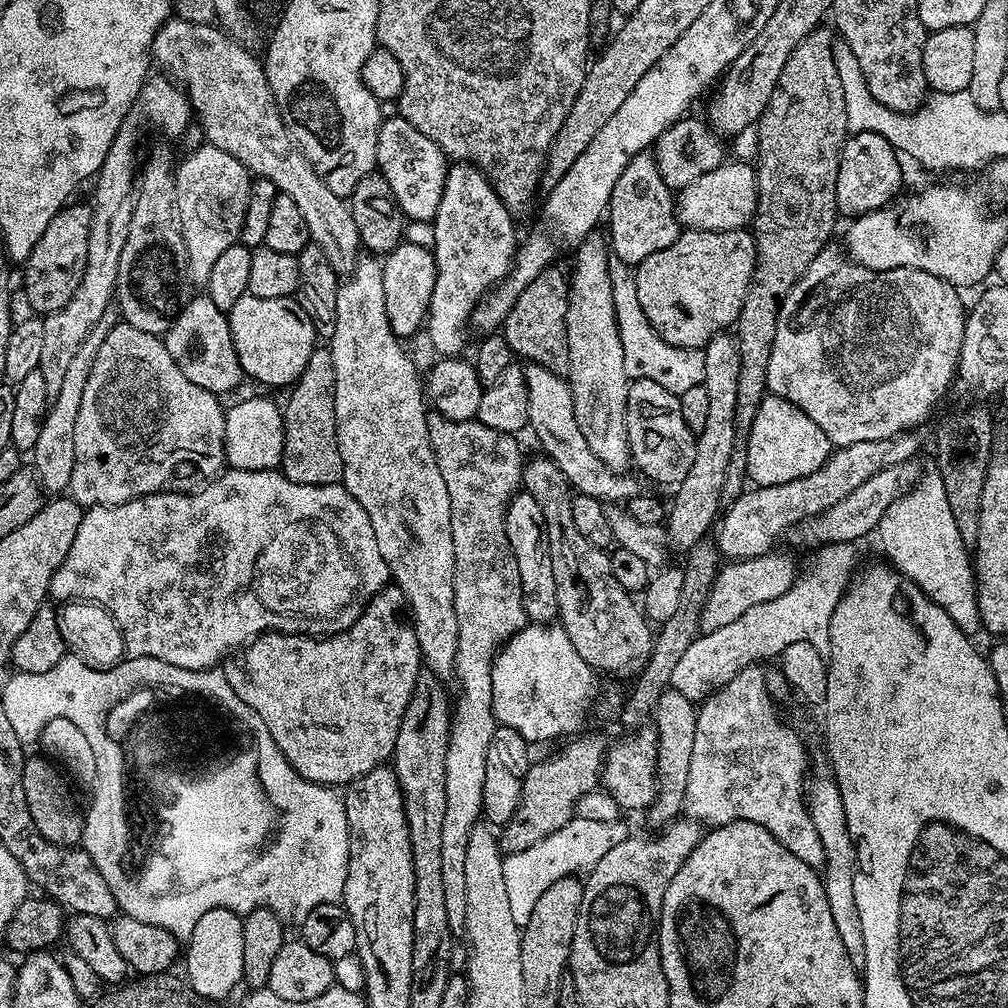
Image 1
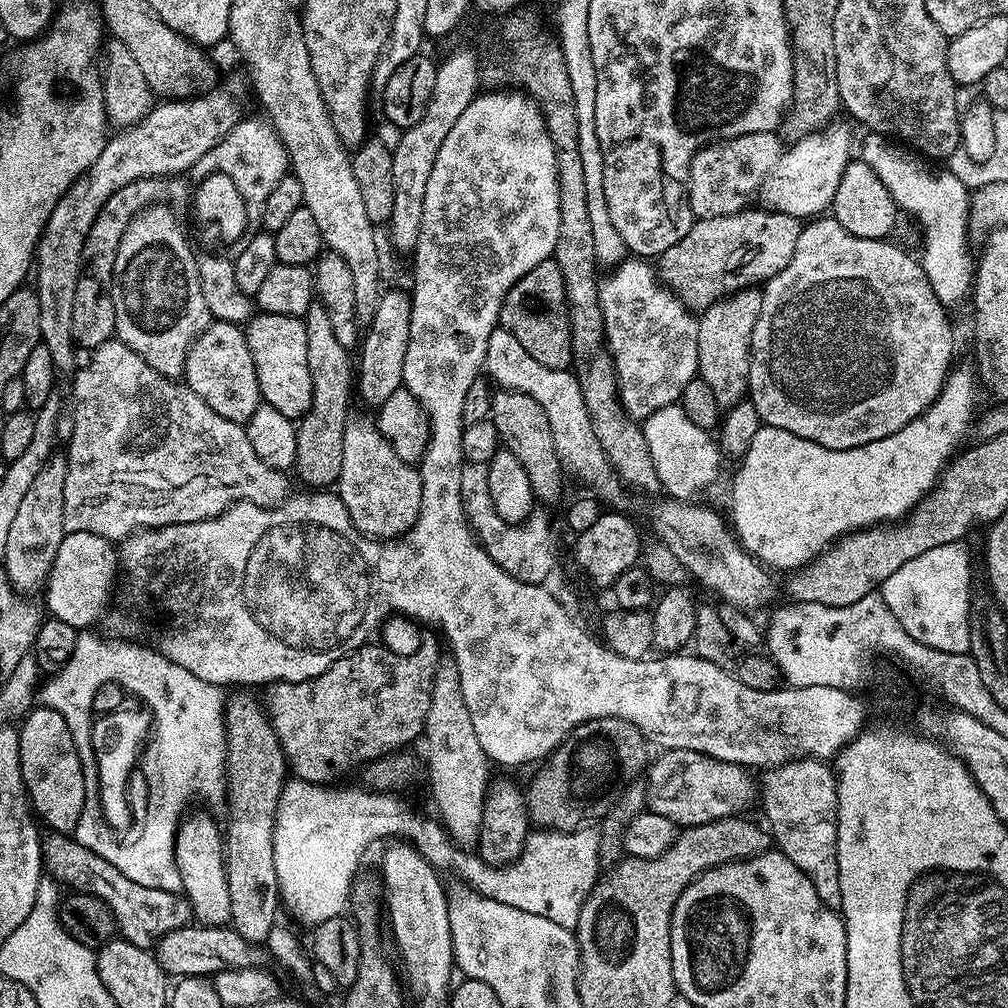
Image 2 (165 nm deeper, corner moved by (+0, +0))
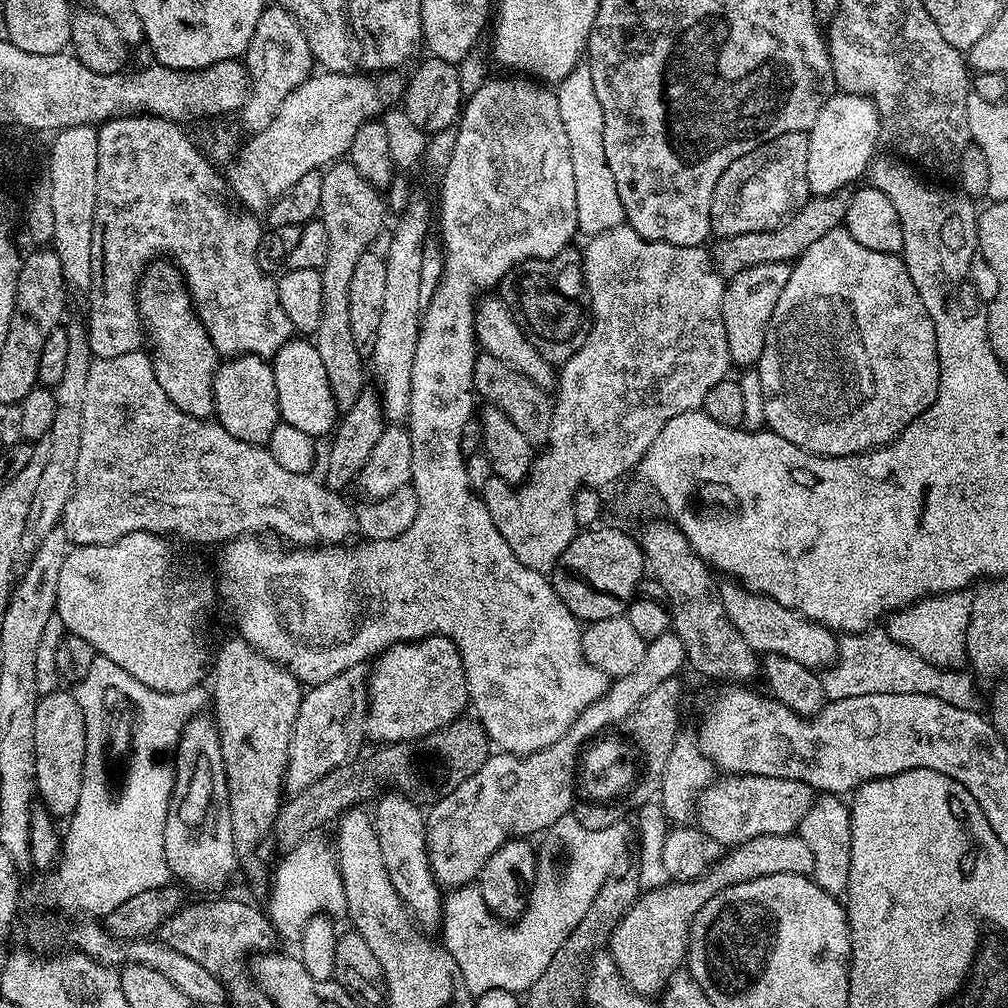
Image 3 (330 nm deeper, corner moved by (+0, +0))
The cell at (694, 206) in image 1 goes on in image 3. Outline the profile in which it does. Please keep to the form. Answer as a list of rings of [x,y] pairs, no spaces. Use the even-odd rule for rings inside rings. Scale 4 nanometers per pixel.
[[[841,91],[838,96],[829,95],[820,107],[818,118],[814,126],[807,133],[808,138],[808,170],[807,175],[812,176],[812,192],[818,196],[831,196],[844,190],[847,184],[858,179],[860,175],[869,171],[870,165],[877,155],[876,143],[881,143],[880,111],[876,108],[875,99],[867,95],[856,95]]]

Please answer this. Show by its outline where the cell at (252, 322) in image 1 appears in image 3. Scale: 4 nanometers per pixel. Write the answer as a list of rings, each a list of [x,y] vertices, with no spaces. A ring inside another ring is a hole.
[[[294,338],[286,342],[271,361],[274,386],[278,390],[280,419],[307,436],[327,437],[338,423],[336,399],[330,390],[330,378],[326,378],[326,366],[322,366],[315,343],[308,341],[307,344],[304,340],[307,339]]]

